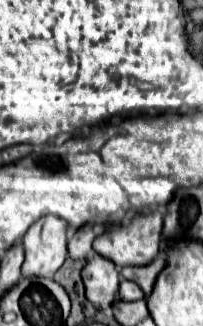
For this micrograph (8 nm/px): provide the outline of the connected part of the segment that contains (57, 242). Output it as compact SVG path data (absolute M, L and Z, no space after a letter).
M44 216L24 236L26 260L22 264L22 278L50 278L64 264L66 250L66 224L56 216Z

